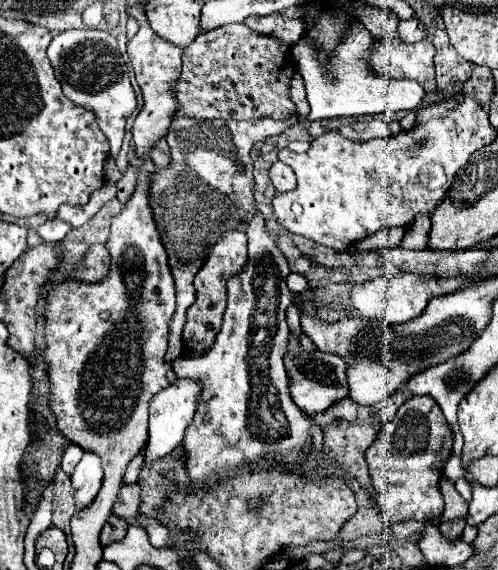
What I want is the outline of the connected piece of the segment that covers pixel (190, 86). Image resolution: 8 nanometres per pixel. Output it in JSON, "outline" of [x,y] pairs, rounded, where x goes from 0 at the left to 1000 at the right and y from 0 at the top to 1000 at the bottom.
{"outline":[[[490,40],[406,56],[365,91],[365,130],[357,140],[361,193],[353,207],[578,211],[594,200],[594,186],[578,168],[590,133],[590,109],[578,91],[582,84],[550,63],[518,60]]]}

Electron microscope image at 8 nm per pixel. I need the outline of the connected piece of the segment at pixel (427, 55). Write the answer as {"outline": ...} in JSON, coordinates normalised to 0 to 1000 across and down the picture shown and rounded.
{"outline":[[[771,67],[747,74],[739,112],[771,137],[827,137],[839,140],[859,161],[871,161],[871,95],[876,88],[859,67],[831,77],[803,74],[799,67]]]}

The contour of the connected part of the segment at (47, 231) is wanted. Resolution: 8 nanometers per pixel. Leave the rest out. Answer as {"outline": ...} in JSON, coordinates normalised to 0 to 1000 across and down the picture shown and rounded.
{"outline":[[[104,386],[104,389],[92,389],[76,400],[76,411],[92,421],[92,425],[120,425],[137,407],[145,404],[145,396],[137,389],[124,389],[124,386]]]}

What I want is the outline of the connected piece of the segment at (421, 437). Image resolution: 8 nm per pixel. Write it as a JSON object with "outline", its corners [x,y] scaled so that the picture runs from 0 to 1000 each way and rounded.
{"outline":[[[827,695],[819,698],[795,723],[787,740],[775,740],[767,754],[759,758],[755,772],[747,782],[735,789],[735,811],[743,825],[743,839],[751,842],[751,863],[755,863],[755,881],[771,909],[779,909],[787,919],[807,916],[807,912],[839,912],[855,916],[871,905],[884,905],[892,895],[892,877],[884,867],[884,835],[888,835],[888,818],[900,811],[908,796],[908,754],[884,719],[876,712],[876,702],[867,695]]]}

